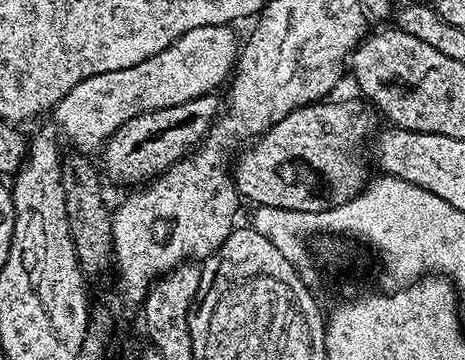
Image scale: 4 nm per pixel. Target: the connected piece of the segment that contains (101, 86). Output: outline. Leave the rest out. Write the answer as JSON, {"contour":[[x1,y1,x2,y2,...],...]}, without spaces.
{"contour":[[230,25,193,28,193,32,185,32,169,48,149,56,141,64,133,64,133,68,101,72,81,80,77,88,56,104,53,111,56,128,75,145,72,147,78,153,91,156,94,150,102,151,117,128,133,120,133,116,185,104,218,91,218,86,232,77,241,49,231,30,234,29]]}

